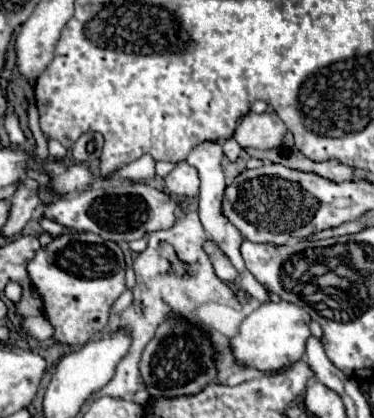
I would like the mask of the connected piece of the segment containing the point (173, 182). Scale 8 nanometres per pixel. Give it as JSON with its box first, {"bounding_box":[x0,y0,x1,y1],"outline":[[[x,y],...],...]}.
{"bounding_box":[165,161,199,197],"outline":[[[179,161],[165,177],[165,189],[177,197],[195,197],[199,193],[199,177],[195,167],[187,165],[187,161]]]}

